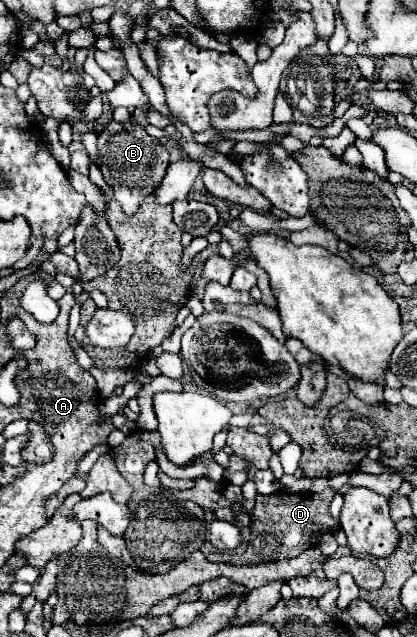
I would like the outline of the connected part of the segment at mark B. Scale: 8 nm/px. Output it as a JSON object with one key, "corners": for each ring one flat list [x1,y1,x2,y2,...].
{"corners":[[135,110,135,114,131,116,131,124,119,124,119,122,111,122,103,132,99,132,99,156,101,156,101,172,103,178,109,186,113,186,115,190,115,200,121,204,125,214,135,214,141,200,151,194,159,184,161,178,165,176,165,170,169,166,169,152,167,148,159,142,153,140,143,126,149,124,145,112]]}

